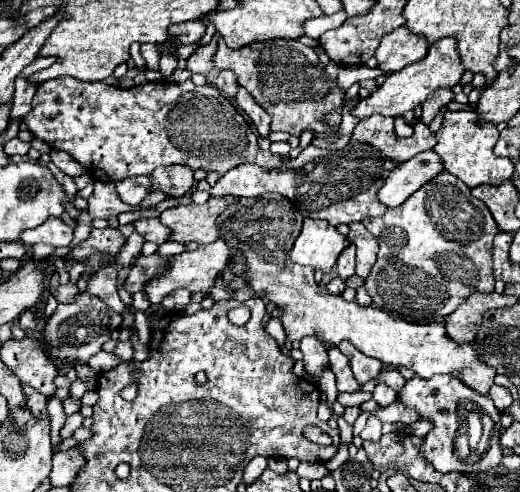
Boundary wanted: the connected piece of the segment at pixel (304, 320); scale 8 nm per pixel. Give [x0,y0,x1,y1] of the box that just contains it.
[219,194,497,394]

